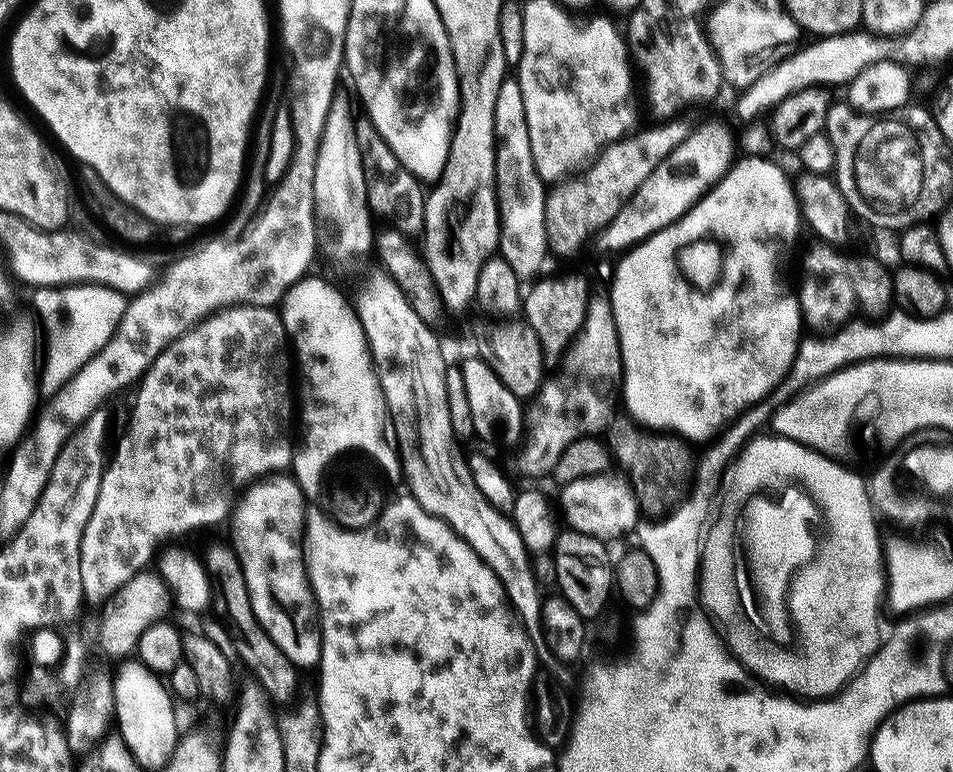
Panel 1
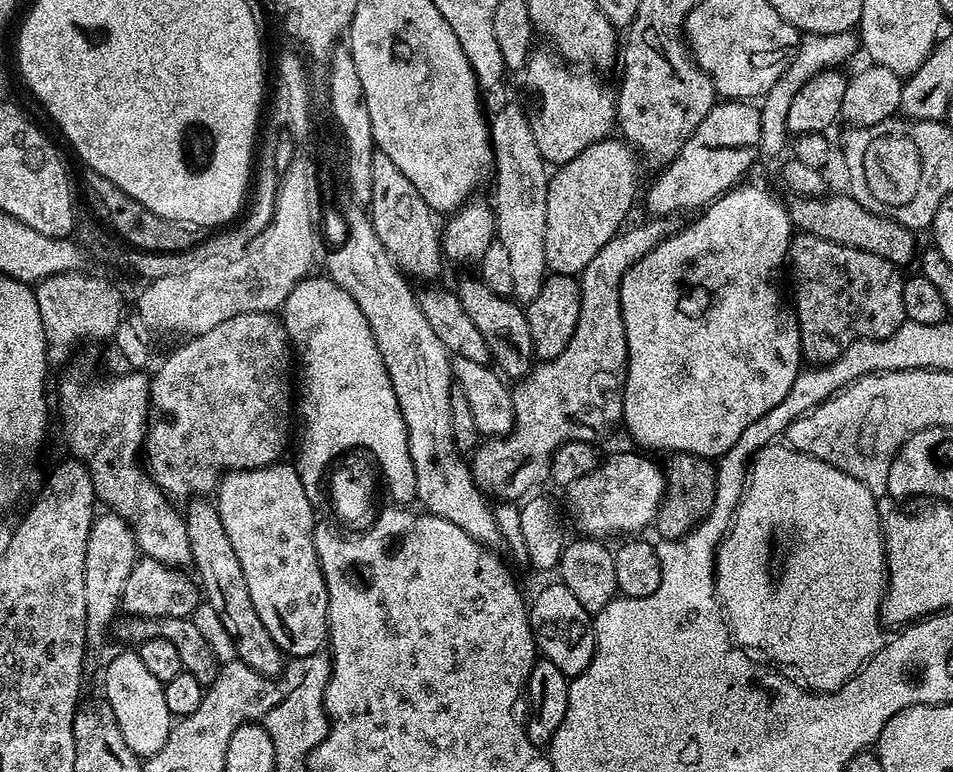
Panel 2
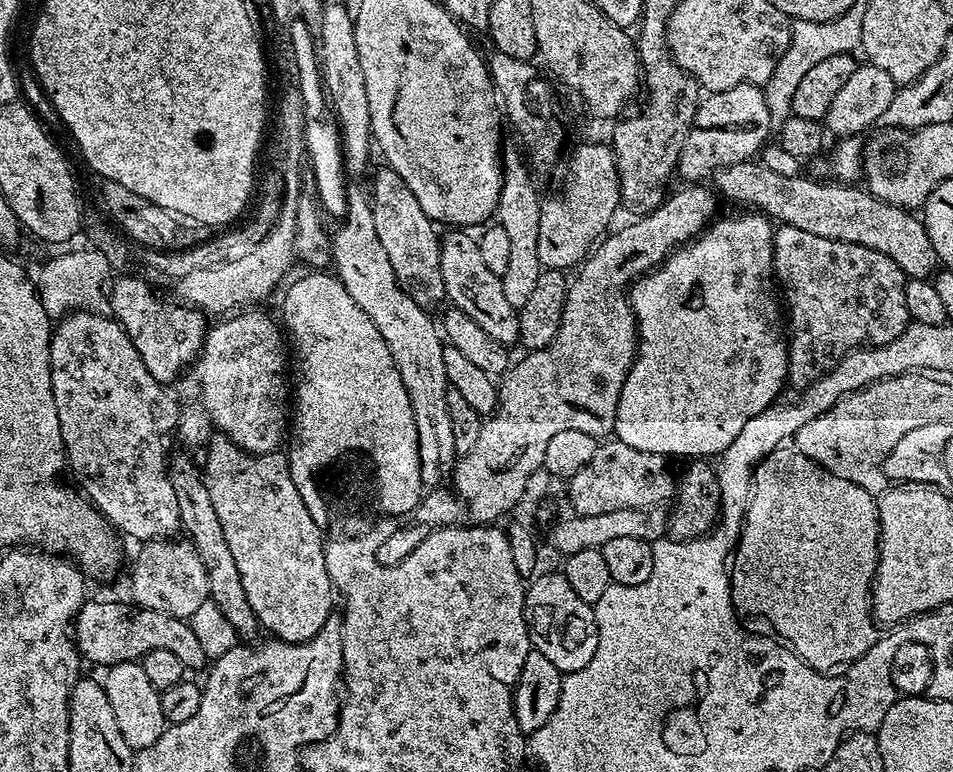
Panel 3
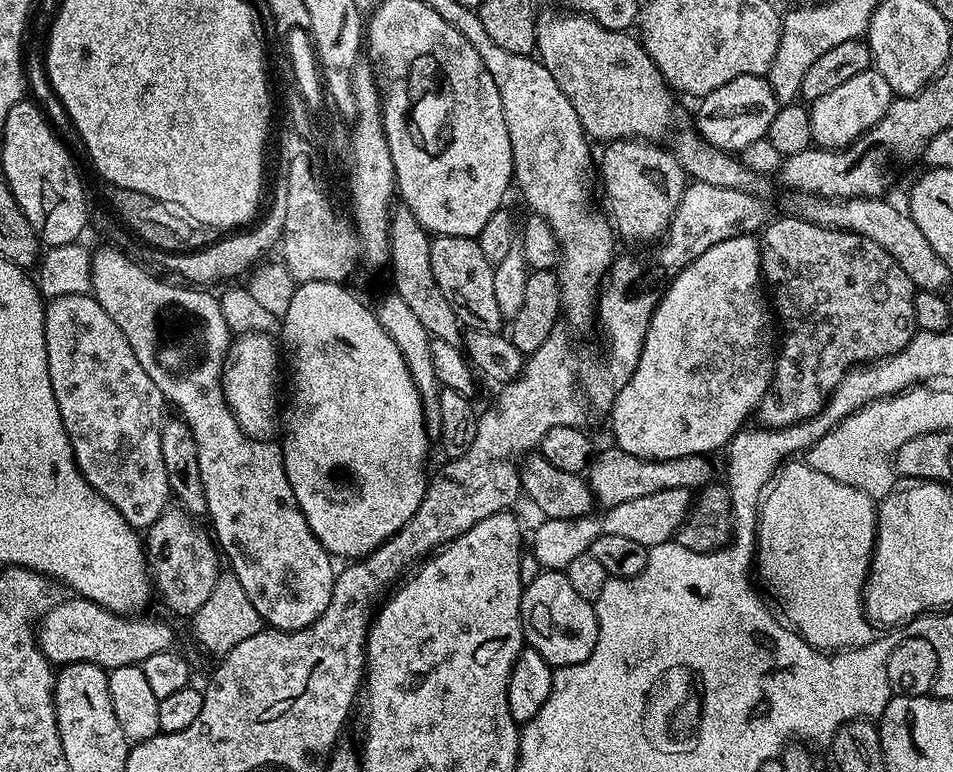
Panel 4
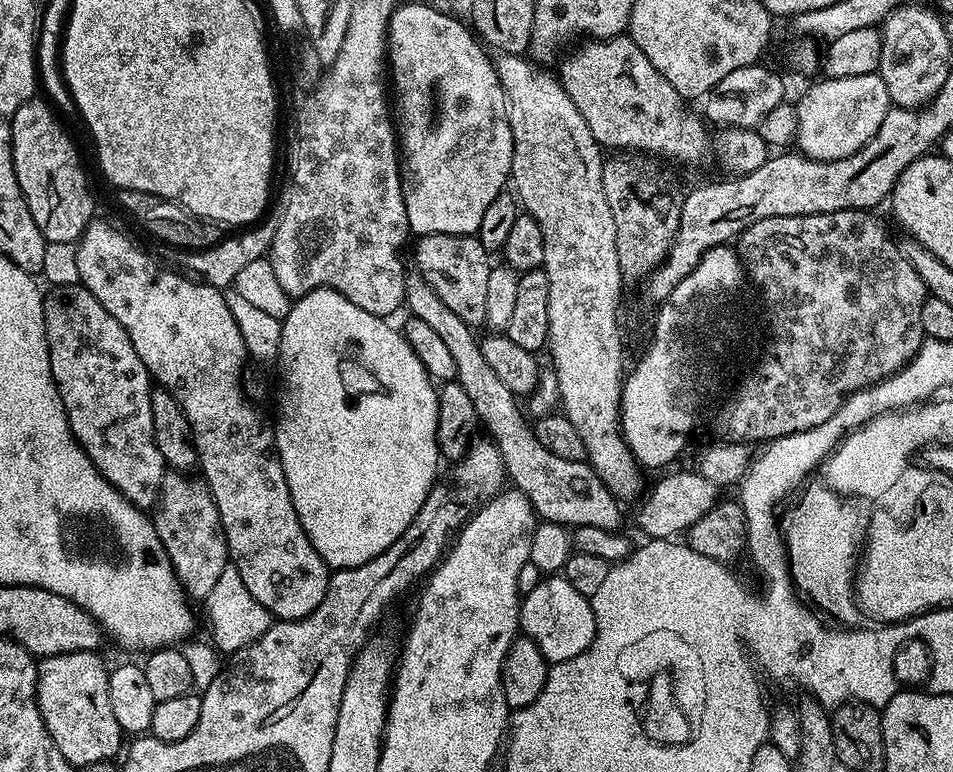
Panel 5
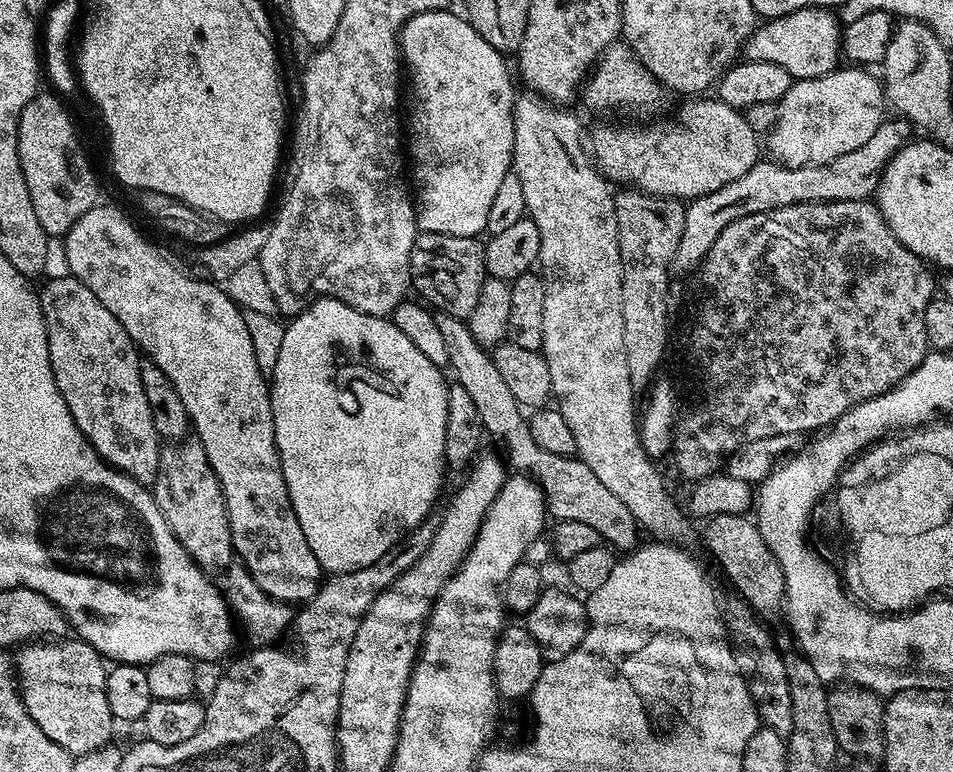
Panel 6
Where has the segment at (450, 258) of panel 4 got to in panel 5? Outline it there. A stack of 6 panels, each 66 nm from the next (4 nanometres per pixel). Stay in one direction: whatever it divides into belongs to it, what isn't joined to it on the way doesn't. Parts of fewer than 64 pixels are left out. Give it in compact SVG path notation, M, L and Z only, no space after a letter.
M435 232L429 236L421 236L415 241L416 264L415 271L428 282L434 294L462 318L462 322L473 326L485 323L486 316L486 286L489 285L491 270L494 267L487 248L475 236L455 236Z

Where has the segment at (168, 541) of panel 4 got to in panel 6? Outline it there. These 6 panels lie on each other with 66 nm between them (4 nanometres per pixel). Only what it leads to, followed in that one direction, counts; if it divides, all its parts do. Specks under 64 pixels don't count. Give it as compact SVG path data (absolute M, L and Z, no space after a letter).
M185 438L161 451L154 481L154 495L156 505L162 510L170 530L203 572L220 574L233 563L232 535L222 486L199 440Z

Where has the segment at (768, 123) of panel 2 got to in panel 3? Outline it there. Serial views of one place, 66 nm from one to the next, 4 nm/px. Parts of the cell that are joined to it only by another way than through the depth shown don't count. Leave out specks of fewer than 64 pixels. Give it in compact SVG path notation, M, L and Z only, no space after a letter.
M853 6L848 12L830 21L792 20L792 37L790 46L786 46L786 54L774 66L774 74L770 74L768 83L763 85L766 106L773 121L783 122L792 115L792 95L798 90L798 82L802 82L808 73L822 58L830 58L830 54L843 52L855 53L860 48L862 38L862 11Z

